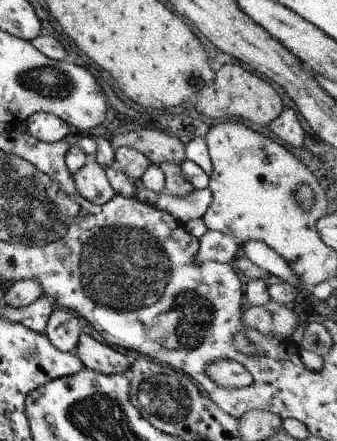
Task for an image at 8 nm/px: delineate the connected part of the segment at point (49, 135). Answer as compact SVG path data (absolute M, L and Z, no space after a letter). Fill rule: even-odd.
M35 112L24 124L27 134L45 143L58 142L68 133L68 125L47 112Z

